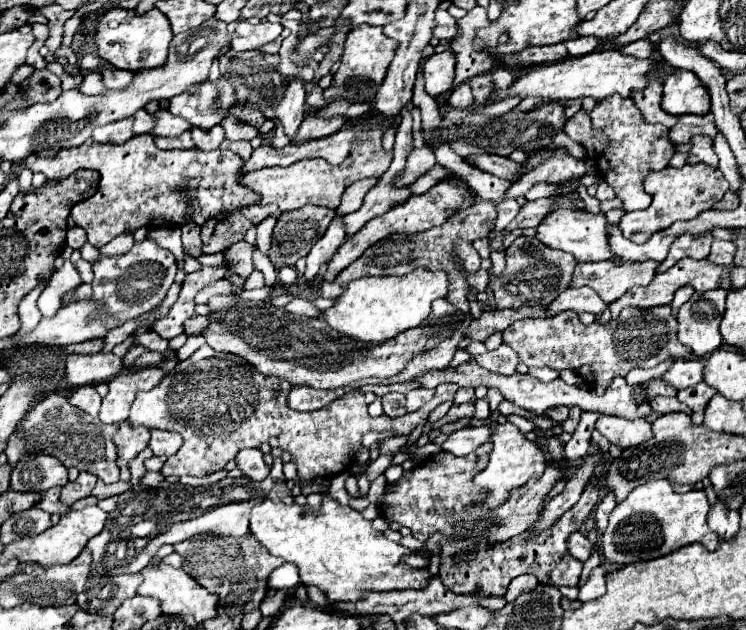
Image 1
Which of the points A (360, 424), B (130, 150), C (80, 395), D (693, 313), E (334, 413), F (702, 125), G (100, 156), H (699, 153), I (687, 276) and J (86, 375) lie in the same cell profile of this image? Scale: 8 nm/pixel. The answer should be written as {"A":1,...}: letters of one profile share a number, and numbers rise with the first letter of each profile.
{"A":1,"B":2,"C":3,"D":4,"E":1,"F":5,"G":2,"H":6,"I":7,"J":8}

